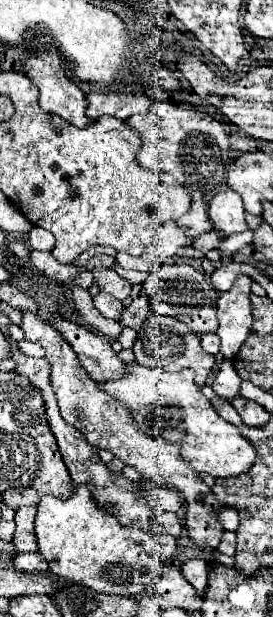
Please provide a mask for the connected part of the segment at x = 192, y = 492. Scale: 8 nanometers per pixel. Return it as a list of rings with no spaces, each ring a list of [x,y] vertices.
[[[23,312],[21,330],[25,332],[25,340],[31,340],[45,350],[45,360],[51,364],[51,386],[55,390],[55,398],[57,398],[57,404],[59,404],[59,410],[61,410],[61,416],[65,418],[65,422],[75,426],[85,436],[85,440],[89,444],[93,444],[95,448],[105,448],[105,450],[113,452],[125,464],[137,468],[143,476],[157,480],[157,482],[161,480],[161,482],[171,484],[177,490],[181,490],[181,494],[185,498],[185,506],[187,506],[185,528],[187,528],[189,540],[197,548],[217,548],[219,538],[223,534],[223,526],[217,520],[217,512],[225,506],[215,498],[215,494],[209,488],[203,488],[203,480],[197,478],[197,472],[181,460],[181,456],[179,456],[181,446],[165,444],[159,438],[141,434],[137,430],[137,424],[133,422],[129,410],[125,406],[121,406],[117,398],[113,398],[97,388],[97,384],[79,366],[79,360],[77,360],[73,348],[69,348],[67,342],[63,340],[63,336],[57,330],[53,330],[47,322],[43,322],[37,314]]]

